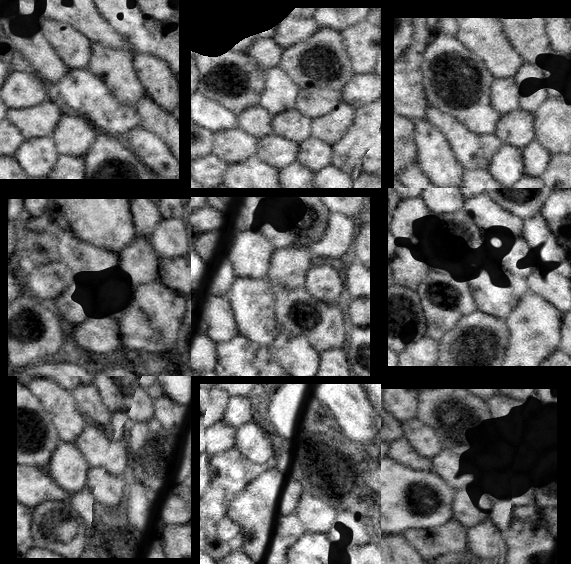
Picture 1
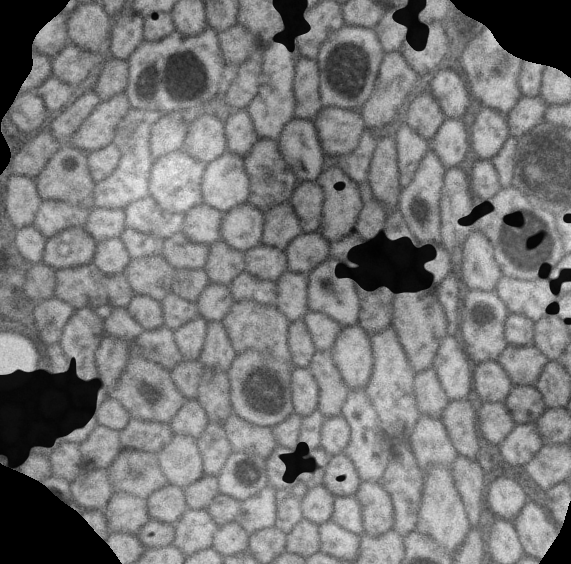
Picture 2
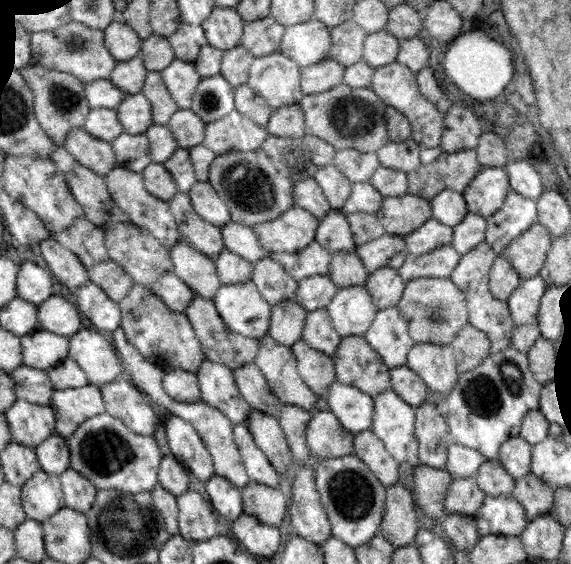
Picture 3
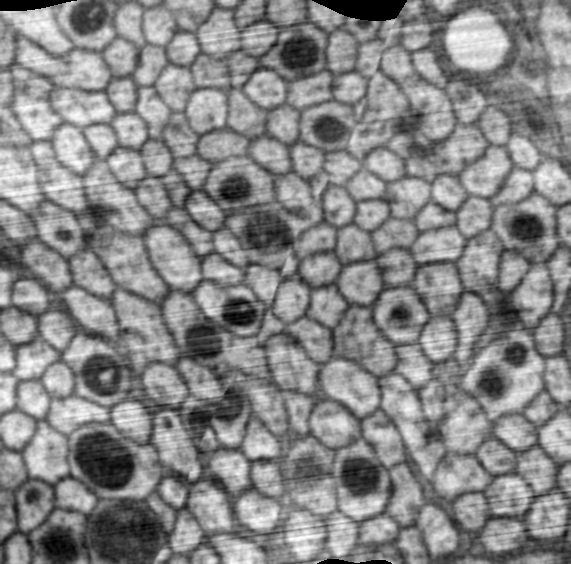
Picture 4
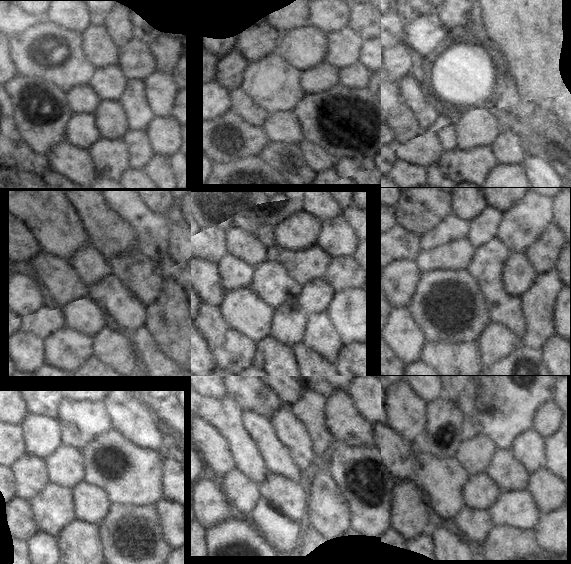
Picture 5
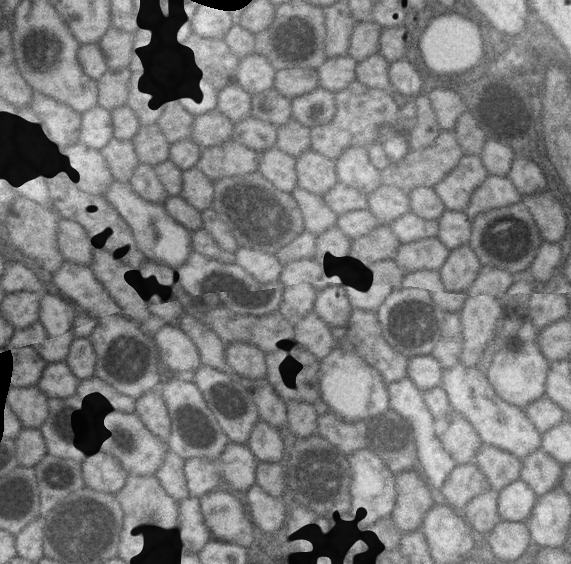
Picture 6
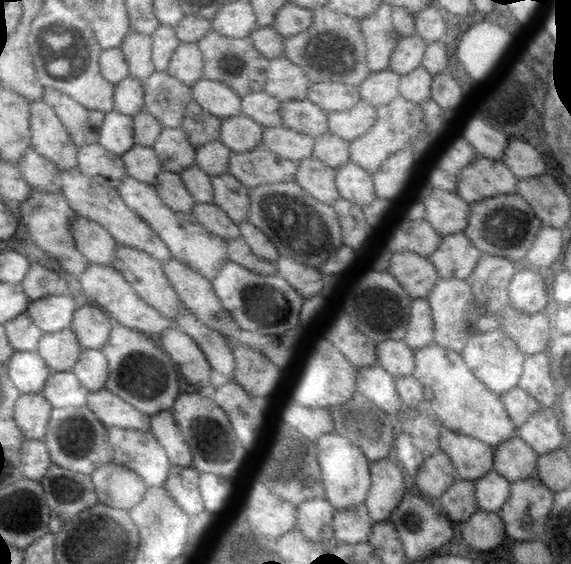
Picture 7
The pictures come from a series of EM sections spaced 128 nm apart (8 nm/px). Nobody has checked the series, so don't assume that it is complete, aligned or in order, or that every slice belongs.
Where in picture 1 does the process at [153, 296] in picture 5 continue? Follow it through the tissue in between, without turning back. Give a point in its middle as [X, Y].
[77, 49]

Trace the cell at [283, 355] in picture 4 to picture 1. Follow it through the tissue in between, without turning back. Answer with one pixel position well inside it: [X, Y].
[126, 380]

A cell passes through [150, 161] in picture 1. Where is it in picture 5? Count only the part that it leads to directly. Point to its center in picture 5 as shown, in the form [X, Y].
[208, 378]

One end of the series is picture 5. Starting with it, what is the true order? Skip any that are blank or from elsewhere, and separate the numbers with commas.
5, 3, 2, 4, 6, 7, 1

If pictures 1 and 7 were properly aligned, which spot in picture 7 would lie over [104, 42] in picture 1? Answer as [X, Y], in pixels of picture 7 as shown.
[125, 232]

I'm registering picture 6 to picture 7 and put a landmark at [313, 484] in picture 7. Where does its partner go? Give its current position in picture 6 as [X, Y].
[346, 494]

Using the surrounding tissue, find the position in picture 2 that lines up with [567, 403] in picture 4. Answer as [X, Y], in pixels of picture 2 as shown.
[131, 17]

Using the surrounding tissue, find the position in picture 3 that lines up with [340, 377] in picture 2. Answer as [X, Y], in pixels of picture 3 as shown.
[187, 233]

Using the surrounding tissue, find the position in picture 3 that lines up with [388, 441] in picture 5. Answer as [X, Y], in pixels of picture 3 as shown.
[375, 452]

